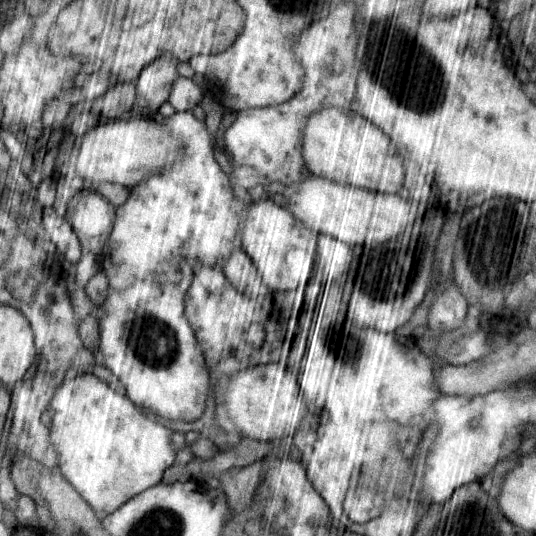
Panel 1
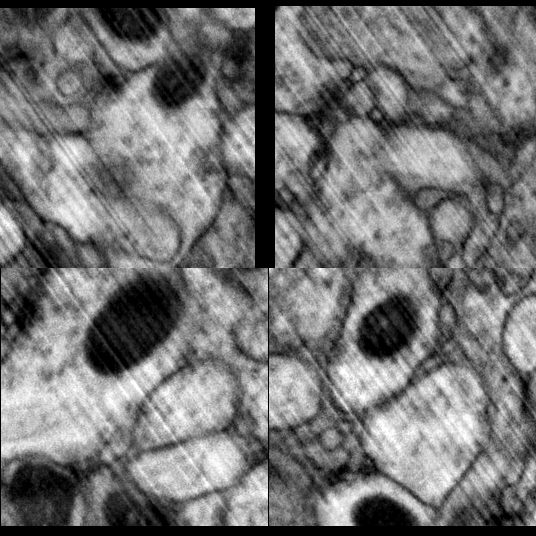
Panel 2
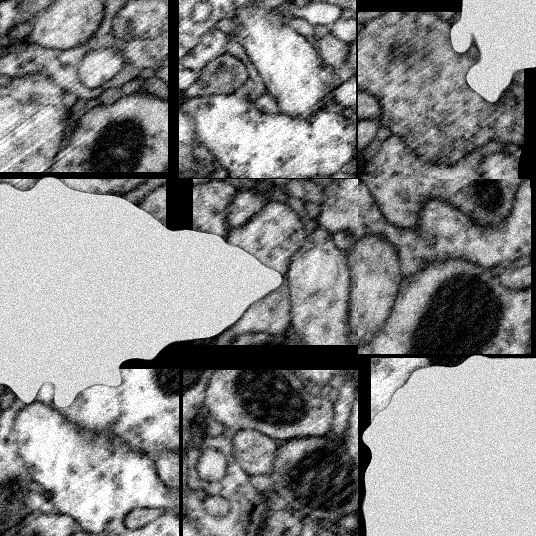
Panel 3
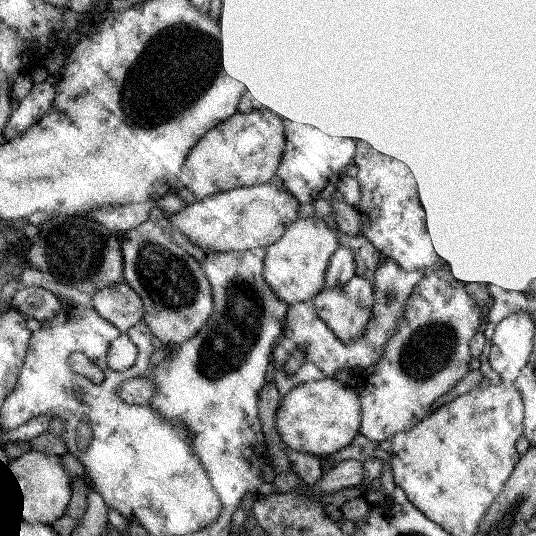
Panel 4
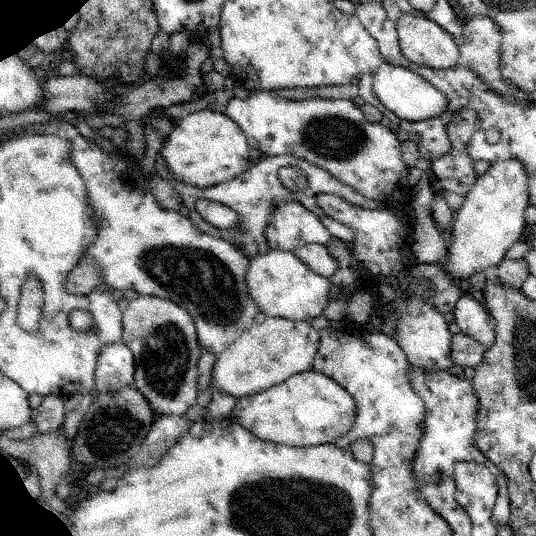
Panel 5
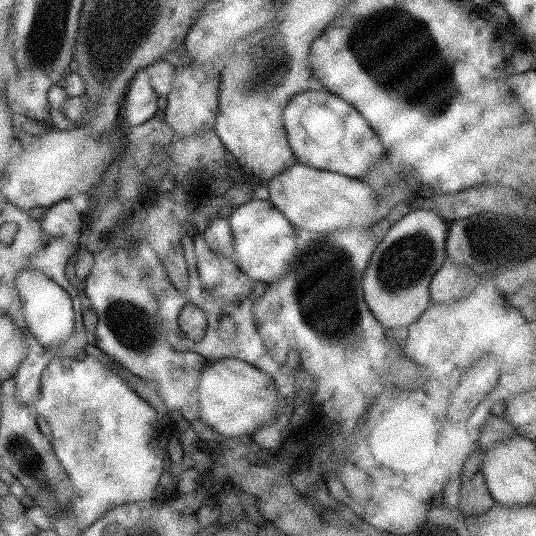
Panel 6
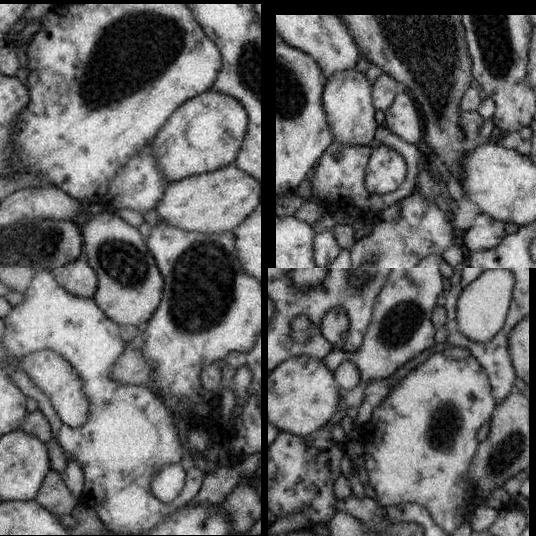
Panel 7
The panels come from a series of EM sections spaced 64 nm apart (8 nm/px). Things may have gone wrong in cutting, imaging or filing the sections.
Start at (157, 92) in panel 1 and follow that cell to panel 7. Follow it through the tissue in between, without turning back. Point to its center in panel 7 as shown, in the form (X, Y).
(400, 118)

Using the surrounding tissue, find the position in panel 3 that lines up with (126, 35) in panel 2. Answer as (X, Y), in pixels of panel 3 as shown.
(241, 400)

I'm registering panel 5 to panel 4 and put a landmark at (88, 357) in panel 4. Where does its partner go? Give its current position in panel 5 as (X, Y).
(56, 341)

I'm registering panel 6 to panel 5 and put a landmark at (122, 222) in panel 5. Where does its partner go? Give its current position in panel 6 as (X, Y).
(352, 396)

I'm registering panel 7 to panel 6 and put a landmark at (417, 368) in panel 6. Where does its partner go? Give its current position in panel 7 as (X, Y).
(110, 367)

